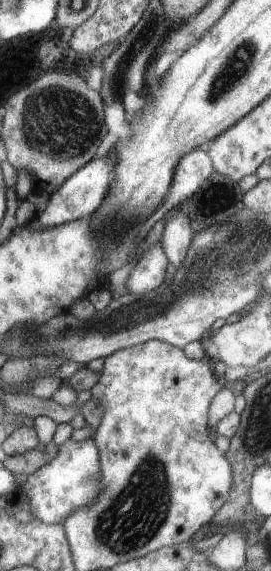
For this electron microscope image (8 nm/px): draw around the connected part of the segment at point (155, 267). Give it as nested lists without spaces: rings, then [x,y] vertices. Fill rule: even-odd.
[[[160,243],[151,245],[135,263],[135,267],[129,273],[129,279],[125,283],[129,294],[143,295],[157,289],[162,285],[169,267],[170,260],[167,259],[166,252],[163,251]]]

